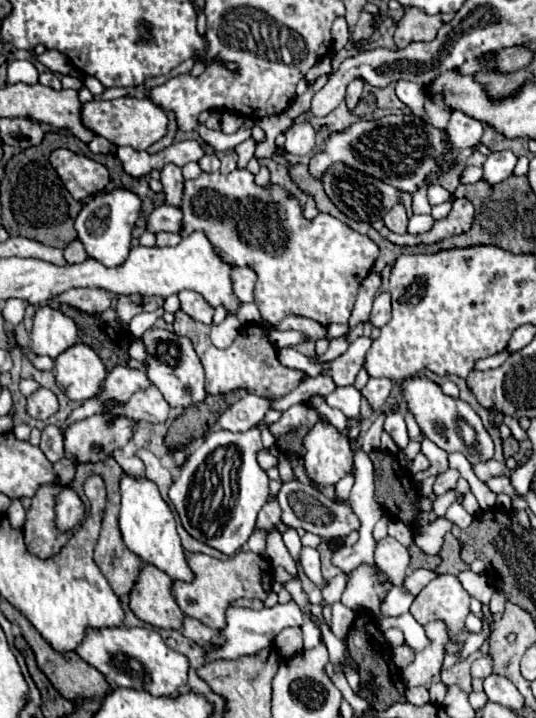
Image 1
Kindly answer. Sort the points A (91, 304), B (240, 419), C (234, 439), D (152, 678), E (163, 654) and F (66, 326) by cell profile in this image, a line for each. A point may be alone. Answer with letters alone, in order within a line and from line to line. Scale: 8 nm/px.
A
B
C
D E
F

